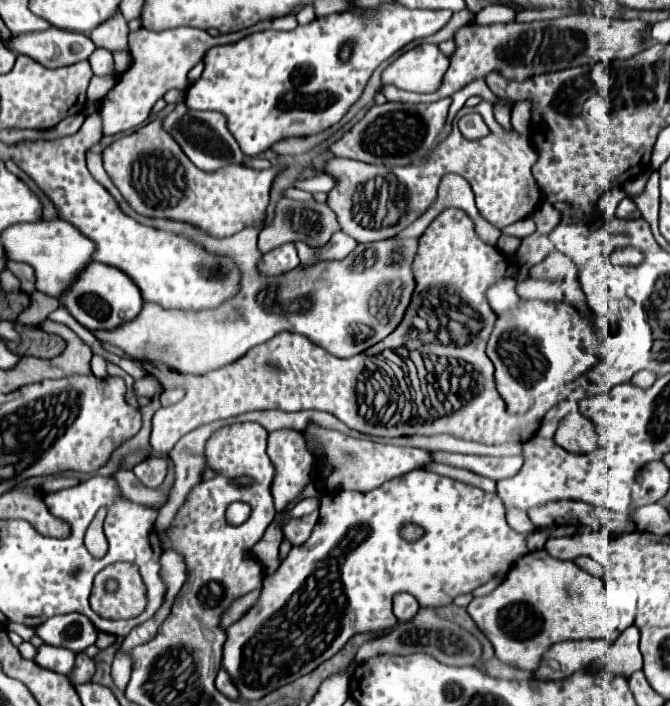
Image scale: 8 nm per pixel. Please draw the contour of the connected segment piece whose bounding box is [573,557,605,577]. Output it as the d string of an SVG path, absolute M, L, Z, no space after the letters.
M577 557L577 559L573 559L573 563L575 563L575 565L579 565L583 571L587 571L589 575L595 575L595 577L605 577L603 567L601 567L599 563L595 563L593 559L589 559L589 557Z

